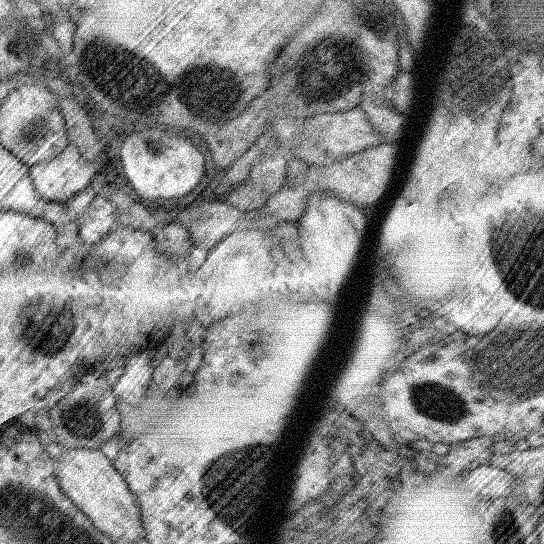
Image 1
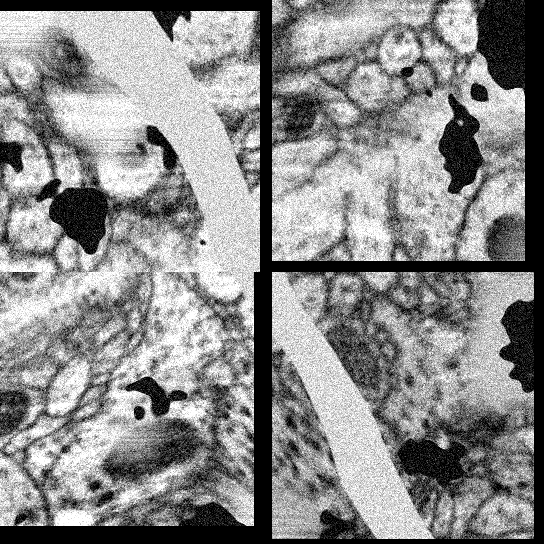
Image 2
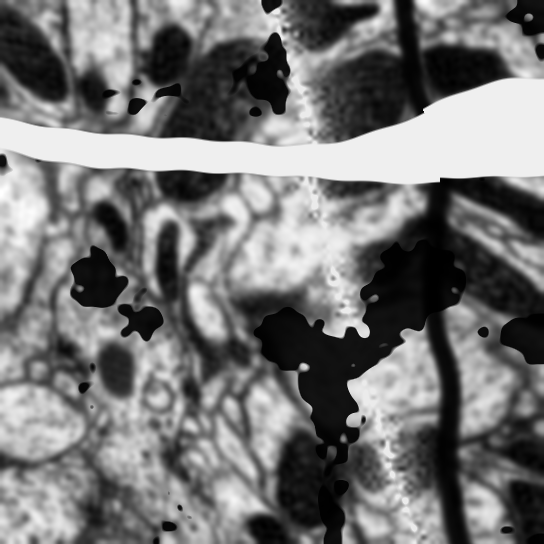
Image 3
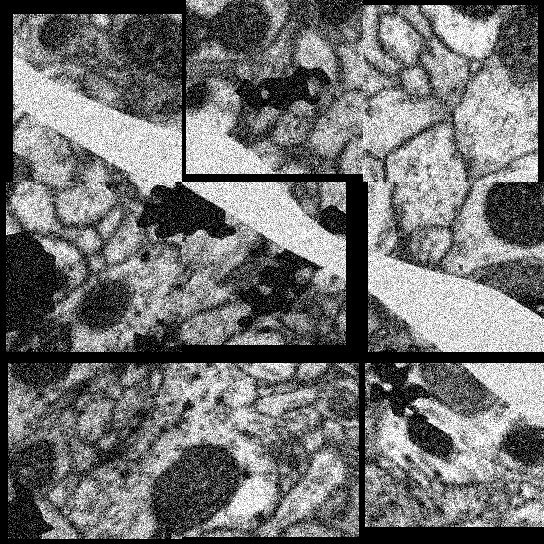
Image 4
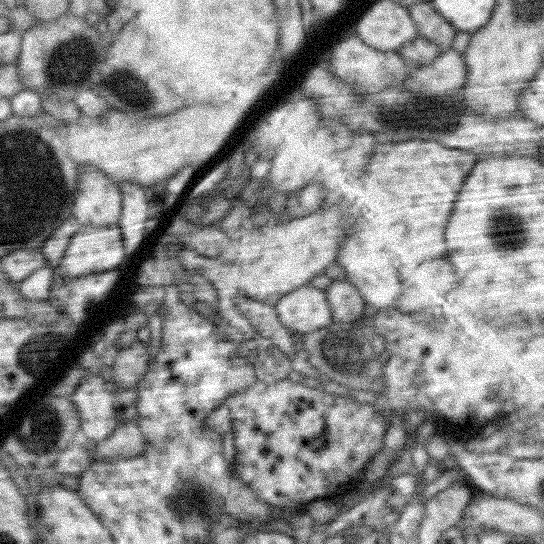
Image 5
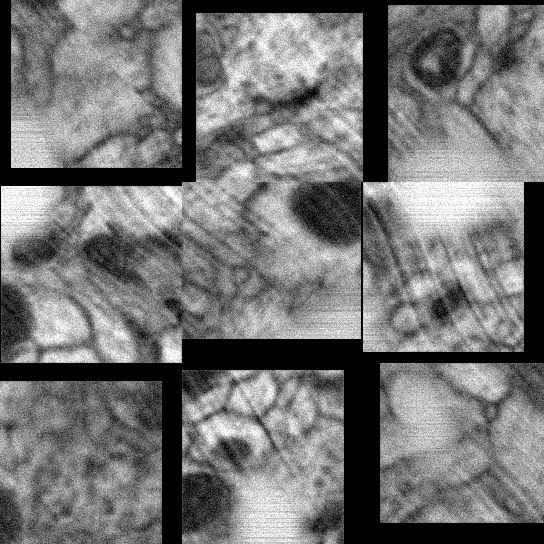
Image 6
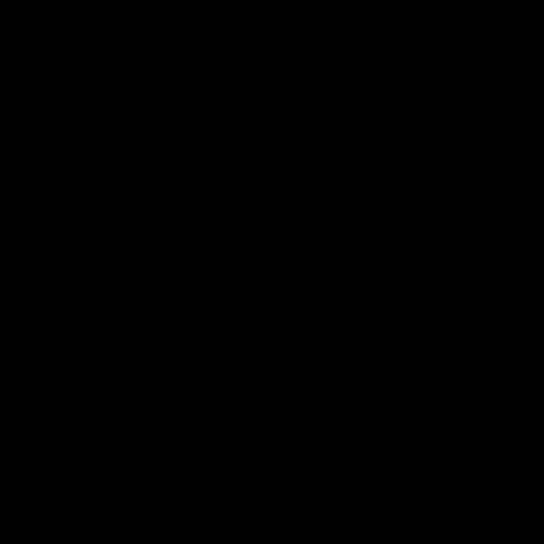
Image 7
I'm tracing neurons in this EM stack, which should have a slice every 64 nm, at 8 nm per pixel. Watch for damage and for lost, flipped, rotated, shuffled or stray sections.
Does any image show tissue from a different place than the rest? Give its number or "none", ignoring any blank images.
3

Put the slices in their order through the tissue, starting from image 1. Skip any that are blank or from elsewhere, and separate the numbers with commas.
1, 4, 6, 2, 5

